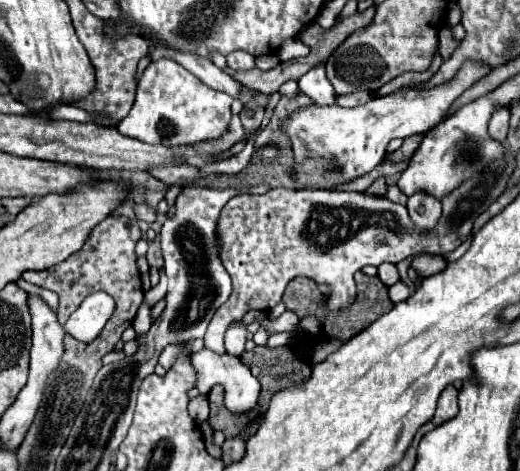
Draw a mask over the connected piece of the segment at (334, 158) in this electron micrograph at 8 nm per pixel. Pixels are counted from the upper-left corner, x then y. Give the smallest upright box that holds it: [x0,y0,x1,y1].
[280,61,486,189]

